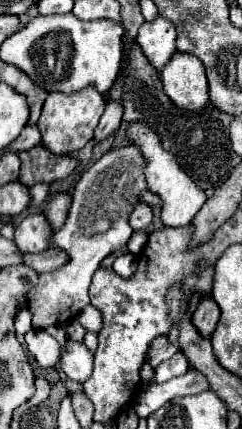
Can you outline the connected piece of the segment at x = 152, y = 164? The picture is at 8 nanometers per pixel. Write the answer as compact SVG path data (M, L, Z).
M131 122L127 128L125 128L125 138L129 140L129 144L133 144L141 156L145 158L145 168L143 168L143 174L145 174L145 180L147 180L147 186L149 190L161 198L161 222L165 226L183 226L183 224L189 224L195 214L201 210L201 206L207 202L207 196L205 192L193 182L193 178L183 172L183 168L179 166L177 158L173 154L169 154L163 146L161 146L161 136L155 128L151 128L149 124L145 122Z

